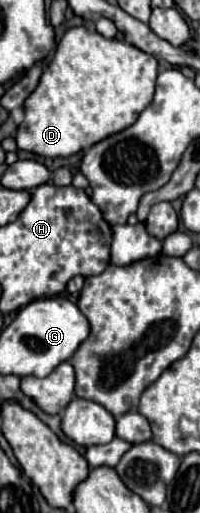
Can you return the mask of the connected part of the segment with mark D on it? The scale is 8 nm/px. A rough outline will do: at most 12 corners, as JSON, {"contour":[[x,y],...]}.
{"contour":[[67,30],[17,146],[67,158],[151,104],[157,58]]}

